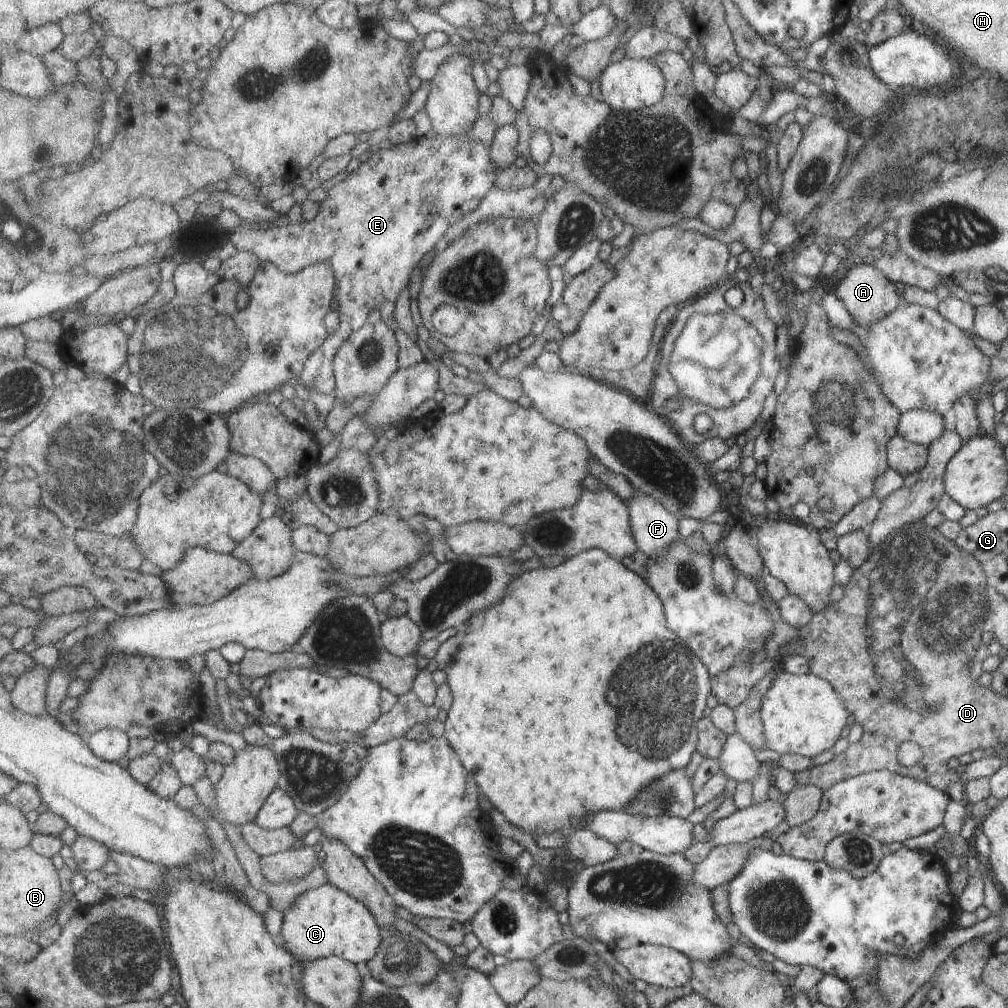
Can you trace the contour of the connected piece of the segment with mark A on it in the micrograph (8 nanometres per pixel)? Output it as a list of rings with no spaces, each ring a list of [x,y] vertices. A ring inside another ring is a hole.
[[[859,260],[858,264],[852,267],[838,284],[835,295],[842,300],[853,320],[868,329],[896,310],[900,302],[903,302],[896,295],[898,287],[899,285],[890,282],[879,270],[876,270],[872,263]]]

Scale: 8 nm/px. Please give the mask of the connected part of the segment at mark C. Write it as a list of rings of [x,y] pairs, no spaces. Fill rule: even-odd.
[[[331,882],[318,889],[305,892],[292,908],[285,910],[284,930],[279,938],[282,945],[286,946],[292,954],[298,956],[302,964],[328,957],[345,958],[354,964],[370,962],[378,956],[378,951],[387,939],[375,914],[361,900],[354,898]]]

